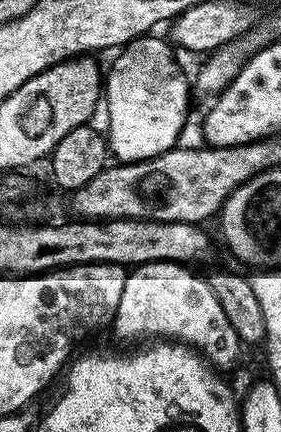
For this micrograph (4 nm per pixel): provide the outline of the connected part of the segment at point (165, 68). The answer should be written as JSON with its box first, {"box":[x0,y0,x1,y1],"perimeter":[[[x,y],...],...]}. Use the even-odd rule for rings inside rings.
{"box":[102,33,190,163],"perimeter":[[[149,33],[143,36],[135,37],[131,39],[127,45],[123,46],[120,50],[120,54],[112,63],[110,71],[106,73],[106,78],[102,83],[102,103],[103,106],[108,106],[108,131],[106,130],[106,142],[108,150],[113,156],[117,155],[117,160],[120,163],[140,163],[144,159],[153,159],[158,157],[162,153],[171,151],[173,147],[177,146],[181,142],[180,134],[184,131],[184,122],[188,119],[188,87],[190,91],[190,79],[180,72],[180,67],[176,63],[172,51],[174,52],[173,46],[165,39],[165,41],[156,37],[156,34]]]}

